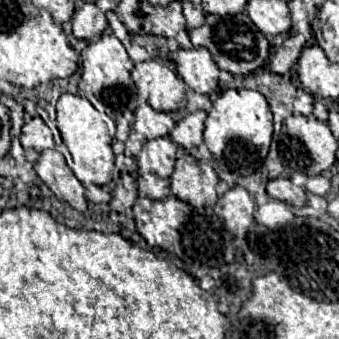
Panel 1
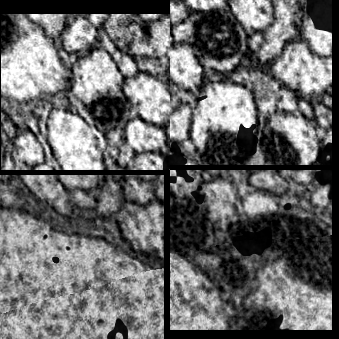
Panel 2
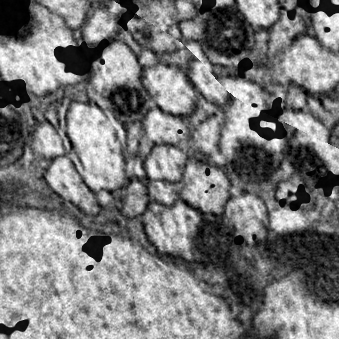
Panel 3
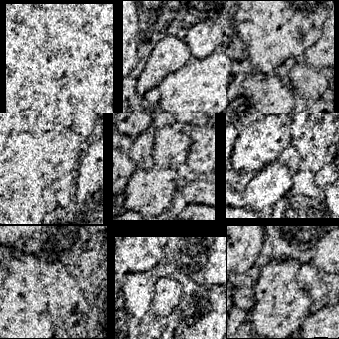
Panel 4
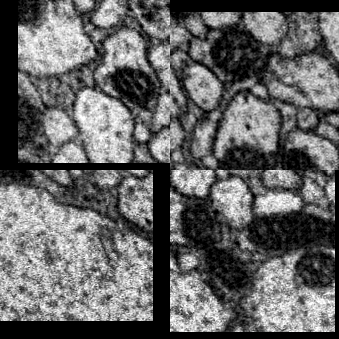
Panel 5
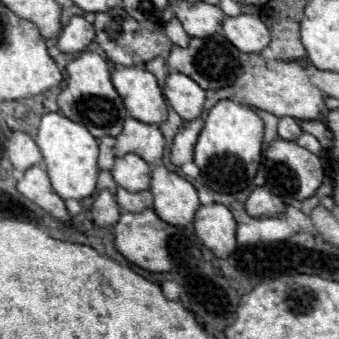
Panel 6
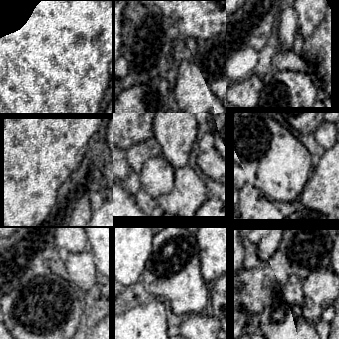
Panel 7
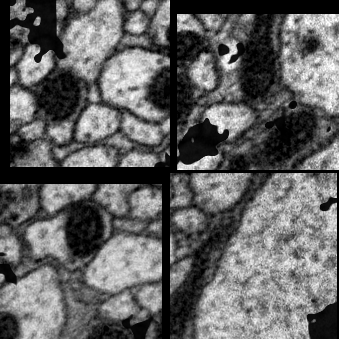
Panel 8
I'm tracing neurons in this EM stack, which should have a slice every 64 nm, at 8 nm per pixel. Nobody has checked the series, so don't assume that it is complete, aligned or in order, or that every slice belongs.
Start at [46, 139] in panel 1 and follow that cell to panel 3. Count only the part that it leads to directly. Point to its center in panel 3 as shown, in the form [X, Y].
[45, 144]

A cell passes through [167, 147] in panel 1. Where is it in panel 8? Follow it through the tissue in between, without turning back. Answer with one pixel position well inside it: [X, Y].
[146, 202]

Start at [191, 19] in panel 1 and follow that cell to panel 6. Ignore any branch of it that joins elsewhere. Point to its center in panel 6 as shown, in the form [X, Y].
[175, 31]

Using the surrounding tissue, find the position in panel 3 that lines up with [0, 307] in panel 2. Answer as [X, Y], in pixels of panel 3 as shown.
[25, 309]

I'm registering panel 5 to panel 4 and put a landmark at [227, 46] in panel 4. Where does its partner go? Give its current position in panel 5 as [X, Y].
[68, 89]

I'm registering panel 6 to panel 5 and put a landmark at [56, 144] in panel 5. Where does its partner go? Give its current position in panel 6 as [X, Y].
[20, 169]

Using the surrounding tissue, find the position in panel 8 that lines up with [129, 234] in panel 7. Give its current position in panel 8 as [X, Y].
[126, 253]

